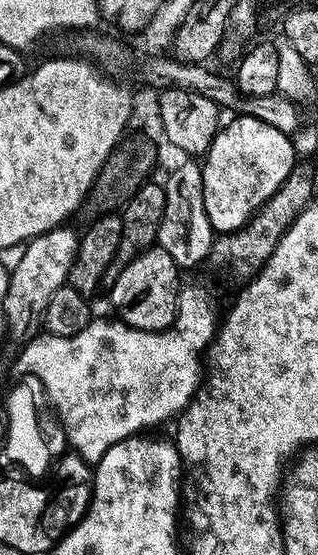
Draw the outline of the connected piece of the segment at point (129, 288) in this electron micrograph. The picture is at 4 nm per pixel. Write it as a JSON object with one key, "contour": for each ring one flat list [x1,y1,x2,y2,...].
{"contour":[[150,248,135,260,120,267,109,290,109,302,117,309,116,317,135,330,164,332,177,321,177,274,179,268,160,248]]}

